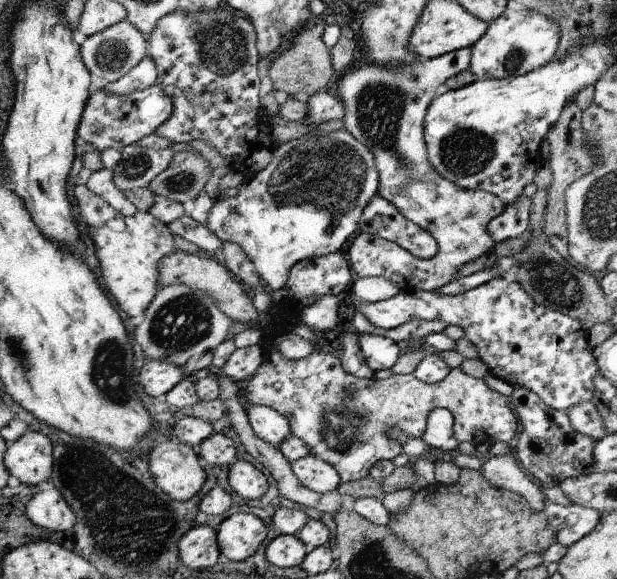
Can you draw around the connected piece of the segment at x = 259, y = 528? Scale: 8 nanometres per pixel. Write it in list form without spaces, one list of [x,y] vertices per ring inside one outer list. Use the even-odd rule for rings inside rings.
[[[233,514],[218,528],[217,541],[222,557],[231,561],[246,561],[259,548],[268,529],[254,514]]]

